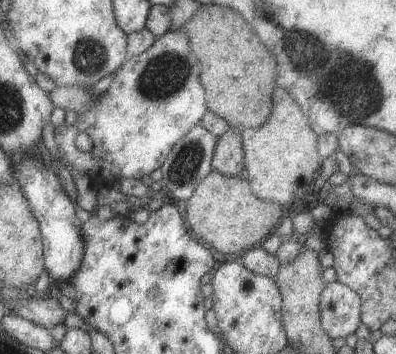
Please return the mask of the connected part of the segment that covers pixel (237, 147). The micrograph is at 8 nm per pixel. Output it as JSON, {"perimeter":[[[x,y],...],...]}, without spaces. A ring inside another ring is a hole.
{"perimeter":[[[231,127],[223,136],[220,136],[213,161],[214,170],[218,170],[225,176],[239,177],[246,168],[243,141],[243,132],[237,127]]]}

